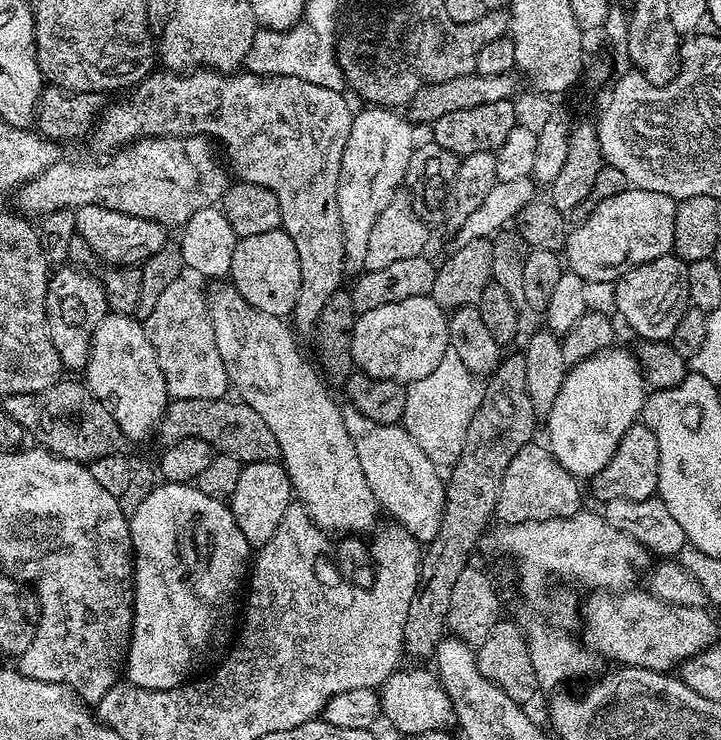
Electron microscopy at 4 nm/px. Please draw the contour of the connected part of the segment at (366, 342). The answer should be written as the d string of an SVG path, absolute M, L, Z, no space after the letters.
M431 296L406 298L402 302L390 302L390 306L378 306L378 310L359 313L353 322L352 363L359 371L374 378L396 380L407 386L413 380L426 378L426 374L442 362L442 354L449 351L448 316Z

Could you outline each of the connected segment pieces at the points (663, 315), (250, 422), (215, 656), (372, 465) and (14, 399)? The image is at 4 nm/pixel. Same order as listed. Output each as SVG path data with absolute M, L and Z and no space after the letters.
M674 254L654 258L652 262L646 262L642 266L634 266L615 281L615 315L620 315L637 332L640 340L671 341L678 322L682 322L682 314L690 306L687 273L688 265Z
M214 398L173 399L167 410L164 411L164 417L160 419L158 436L164 439L165 445L178 442L178 438L202 438L202 442L209 444L217 453L238 458L243 465L266 462L267 460L280 460L278 442L274 438L270 426L266 426L266 421L259 414L254 414L254 410L250 410L250 406L246 406L244 401L239 398L225 398L223 400L215 400Z
M157 483L156 489L139 504L138 510L134 510L134 514L128 522L128 529L132 535L136 609L132 619L132 641L128 647L128 659L126 661L126 680L127 683L136 684L140 688L149 688L150 690L177 688L178 685L193 679L197 674L211 669L227 653L233 643L234 633L238 628L236 603L239 600L241 603L242 589L245 587L246 577L250 572L250 546L246 542L242 530L238 530L238 522L234 522L231 507L225 501L215 500L209 498L207 494L202 494L202 490L198 490L192 484Z
M348 406L343 409L346 434L354 442L362 474L370 482L377 505L389 512L395 523L401 524L411 536L421 542L436 539L440 523L444 517L445 477L441 469L410 438L410 434L400 424L383 424L366 418L357 408Z
M61 378L56 381L54 386L50 386L46 390L38 390L34 394L14 394L3 397L2 411L10 418L14 418L14 422L18 422L18 426L22 426L31 439L33 436L36 439L33 441L39 447L46 448L49 452L58 454L67 460L77 460L79 464L91 465L93 460L120 452L123 444L126 444L126 438L122 434L118 422L114 422L112 411L88 389L87 383L81 381L79 384L76 380Z

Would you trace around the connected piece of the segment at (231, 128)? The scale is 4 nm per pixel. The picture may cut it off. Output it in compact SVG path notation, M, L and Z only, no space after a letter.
M201 67L187 74L153 70L127 93L129 96L121 104L109 103L105 107L92 125L90 141L96 151L93 153L111 154L125 144L145 140L147 136L207 136L213 142L221 140L228 155L226 164L231 175L246 184L266 186L266 190L278 198L280 227L294 241L300 267L298 302L292 311L290 324L297 333L308 334L315 329L326 302L342 288L346 279L342 218L338 218L338 178L346 138L350 138L354 108L348 105L342 93L334 88L314 86L314 82L302 82L302 78L257 76L247 70L231 74Z

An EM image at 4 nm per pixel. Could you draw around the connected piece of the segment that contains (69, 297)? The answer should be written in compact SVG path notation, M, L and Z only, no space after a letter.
M60 266L49 275L46 322L50 330L50 342L54 342L54 350L58 350L58 358L65 369L87 369L92 335L107 315L109 310L106 294L91 272L85 272L82 268Z

